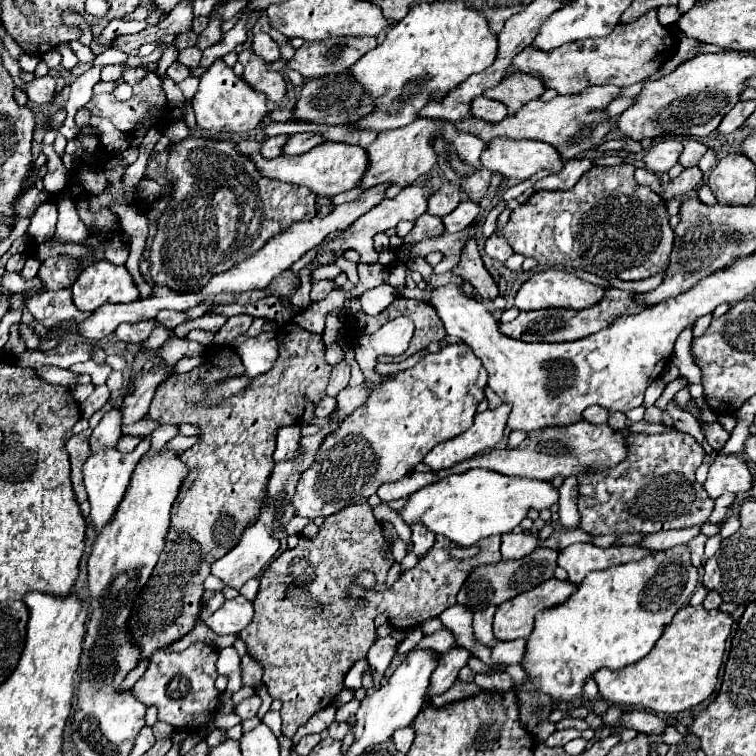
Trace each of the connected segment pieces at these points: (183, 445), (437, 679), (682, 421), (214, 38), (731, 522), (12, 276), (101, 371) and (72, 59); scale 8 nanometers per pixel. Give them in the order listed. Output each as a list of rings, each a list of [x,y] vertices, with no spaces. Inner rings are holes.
[[[177,435],[175,439],[171,439],[169,443],[167,443],[167,447],[171,447],[171,449],[179,449],[179,453],[183,453],[183,449],[189,449],[193,443],[197,443],[199,441],[199,437],[183,437],[183,435]]]
[[[453,647],[451,651],[447,651],[445,655],[441,655],[437,669],[431,675],[431,687],[429,687],[429,697],[445,693],[457,679],[459,669],[467,665],[469,657],[473,653],[469,649],[463,647]]]
[[[673,401],[669,403],[667,411],[669,411],[669,413],[671,413],[671,417],[673,417],[675,429],[679,429],[679,431],[685,431],[685,433],[693,435],[697,443],[703,443],[703,441],[705,441],[705,435],[701,433],[701,425],[697,425],[697,419],[695,419],[691,413],[685,413],[685,411],[677,409]]]
[[[217,11],[211,13],[211,21],[207,25],[207,29],[199,35],[199,41],[197,41],[197,47],[203,51],[207,49],[209,45],[217,45],[217,41],[221,41],[223,37],[223,31],[221,31],[221,25],[223,25],[223,19]]]
[[[733,511],[733,515],[721,525],[721,531],[719,531],[719,535],[725,539],[725,537],[729,537],[729,535],[733,535],[735,531],[739,529],[739,515],[737,515],[737,511]]]
[[[5,273],[5,275],[1,277],[1,285],[7,287],[11,293],[23,293],[23,289],[27,291],[27,289],[31,289],[31,287],[35,287],[35,285],[39,287],[41,283],[39,283],[37,277],[31,279],[31,281],[23,281],[19,273]]]
[[[85,361],[84,363],[77,363],[72,365],[70,371],[73,373],[87,373],[91,376],[91,383],[93,385],[103,385],[111,373],[111,367],[107,365],[99,365],[95,361]]]
[[[59,45],[59,51],[61,51],[61,55],[63,55],[63,61],[61,61],[61,65],[65,67],[65,69],[73,69],[77,63],[79,63],[79,59],[77,59],[77,55],[67,47],[67,45]]]

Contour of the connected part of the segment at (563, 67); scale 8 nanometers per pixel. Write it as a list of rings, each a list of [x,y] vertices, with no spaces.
[[[649,9],[633,23],[619,23],[611,35],[601,39],[585,39],[565,43],[553,51],[537,51],[533,47],[523,49],[503,73],[503,79],[511,73],[527,73],[545,83],[545,87],[555,89],[559,95],[577,95],[591,85],[619,85],[629,87],[637,81],[643,81],[657,73],[665,61],[663,53],[667,51],[667,31],[657,19],[657,9]]]

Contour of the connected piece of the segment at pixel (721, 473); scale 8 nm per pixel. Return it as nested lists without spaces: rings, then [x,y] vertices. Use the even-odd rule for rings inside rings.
[[[717,455],[703,487],[711,499],[717,499],[723,493],[747,491],[751,489],[751,485],[753,475],[741,455]]]

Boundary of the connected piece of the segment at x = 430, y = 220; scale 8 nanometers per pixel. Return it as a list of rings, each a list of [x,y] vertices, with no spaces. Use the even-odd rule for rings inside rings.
[[[423,213],[415,221],[415,227],[409,231],[409,235],[407,235],[405,241],[407,241],[407,245],[415,245],[415,243],[419,243],[425,237],[439,237],[443,231],[445,231],[445,225],[443,225],[441,217]]]

